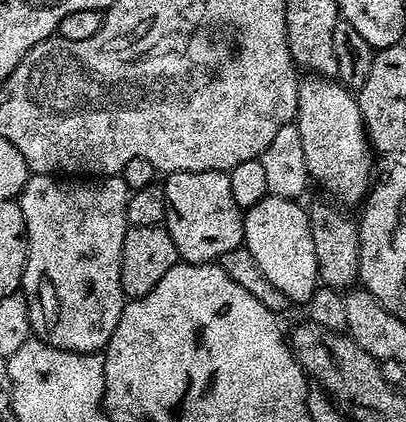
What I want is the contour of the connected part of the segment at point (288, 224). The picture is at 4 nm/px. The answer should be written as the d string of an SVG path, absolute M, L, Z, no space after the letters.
M266 196L259 199L249 209L244 210L245 240L243 245L249 249L251 256L258 264L260 271L267 277L272 286L283 291L283 295L291 303L307 303L313 298L313 293L319 287L317 275L317 260L315 259L315 243L311 240L311 223L306 206L294 199L283 199L282 197Z

